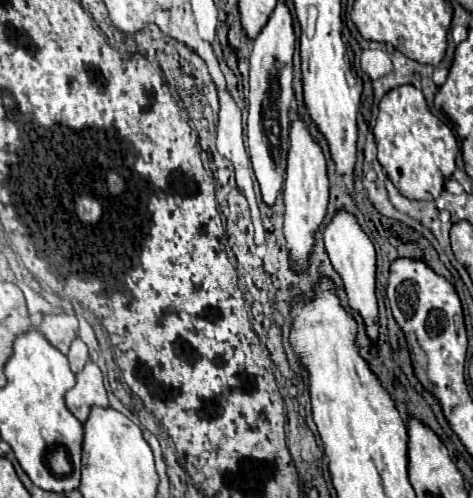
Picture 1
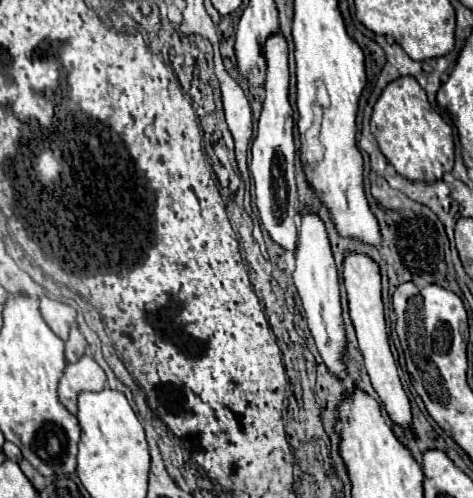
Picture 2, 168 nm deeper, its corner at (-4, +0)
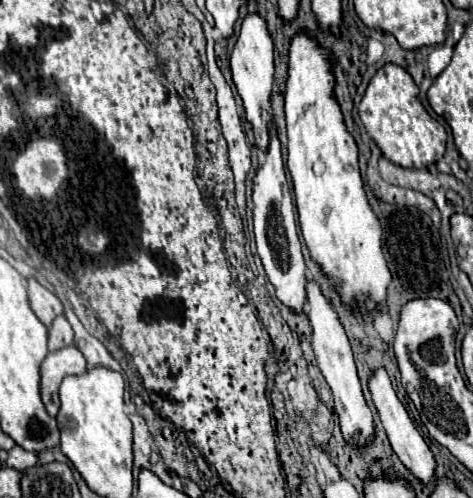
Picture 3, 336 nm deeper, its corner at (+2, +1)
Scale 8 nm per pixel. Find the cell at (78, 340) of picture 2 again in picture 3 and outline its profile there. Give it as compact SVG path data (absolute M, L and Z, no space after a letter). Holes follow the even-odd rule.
M59 316L49 328L49 350L55 352L71 344L73 344L73 328L65 316Z

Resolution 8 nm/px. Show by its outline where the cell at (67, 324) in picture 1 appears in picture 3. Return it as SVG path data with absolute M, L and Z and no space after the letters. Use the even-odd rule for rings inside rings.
M35 278L29 280L29 302L31 302L31 308L33 308L35 316L45 326L51 326L53 320L63 314L61 300L53 292L43 288Z

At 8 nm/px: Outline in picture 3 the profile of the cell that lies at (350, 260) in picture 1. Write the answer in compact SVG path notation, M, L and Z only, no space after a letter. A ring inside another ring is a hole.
M377 368L371 376L369 376L369 392L371 392L371 398L373 398L373 404L379 412L379 418L381 418L381 424L387 432L387 438L391 442L391 448L393 452L399 456L399 460L415 474L415 478L419 478L421 482L429 482L433 478L433 470L435 470L435 460L433 460L433 454L429 450L429 446L425 444L423 436L417 432L417 428L413 426L407 410L403 408L401 400L397 398L393 386L391 386L391 380L385 372L385 368Z

